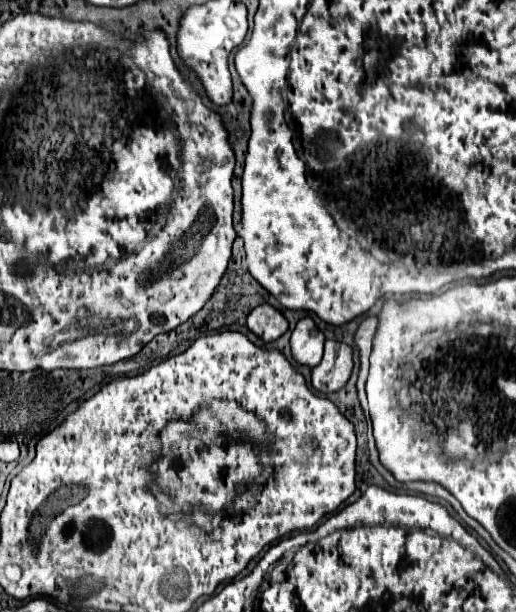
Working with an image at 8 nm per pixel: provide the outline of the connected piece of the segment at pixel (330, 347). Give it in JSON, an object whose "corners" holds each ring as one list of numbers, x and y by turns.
{"corners":[[339,340,325,342,325,356,311,372,311,384,317,392,341,390,353,372,353,348]]}

